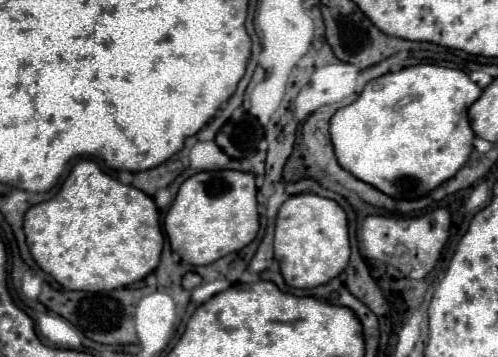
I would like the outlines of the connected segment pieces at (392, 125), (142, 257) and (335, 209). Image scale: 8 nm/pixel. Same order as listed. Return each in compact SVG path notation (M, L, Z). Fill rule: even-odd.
M436 64L408 66L374 78L366 84L356 102L340 108L330 120L330 138L338 164L358 180L372 184L394 200L420 200L446 180L454 178L454 174L466 164L474 140L468 122L468 108L480 98L480 94L480 86L472 82L466 72Z
M80 160L60 186L58 194L46 202L32 206L24 216L24 232L32 258L66 290L104 292L124 288L144 280L160 262L162 232L154 200L134 186L126 186L112 176L104 174L96 162Z
M316 194L290 196L278 212L274 234L274 258L280 264L280 272L292 288L316 288L336 278L348 264L350 242L348 222L344 210L328 198Z

